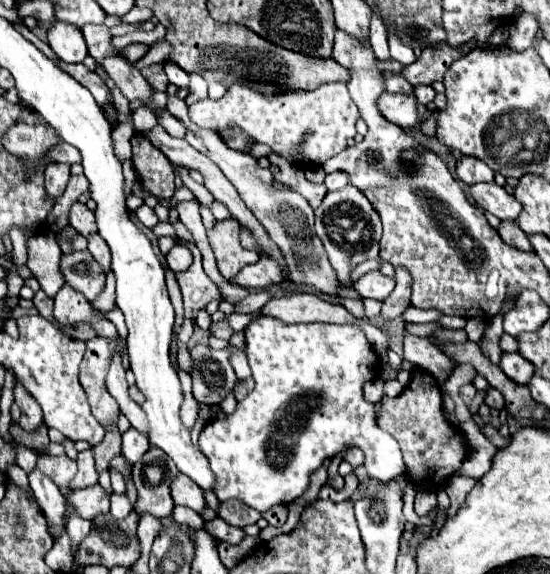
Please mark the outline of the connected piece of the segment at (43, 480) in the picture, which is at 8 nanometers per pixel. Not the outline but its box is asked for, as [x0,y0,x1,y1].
[28,469,64,537]

